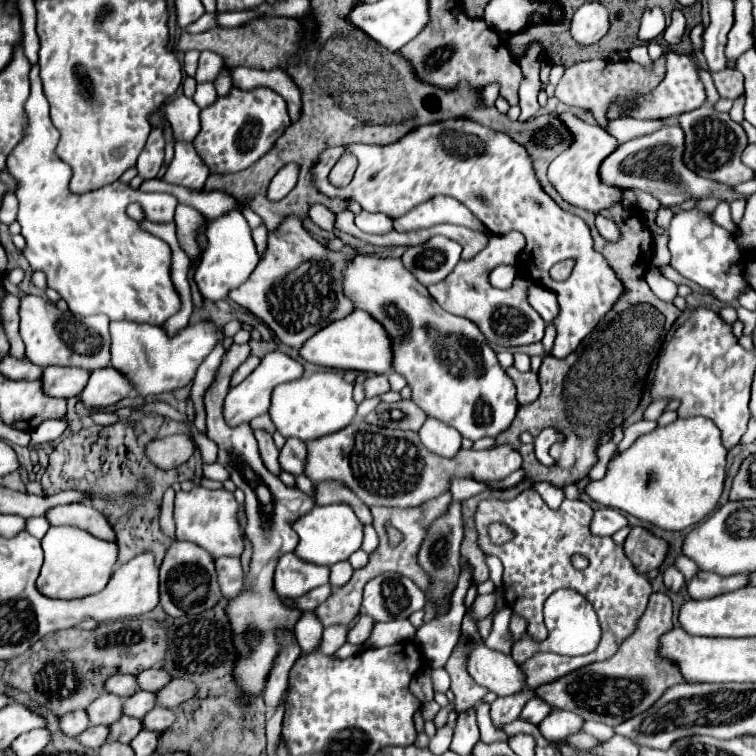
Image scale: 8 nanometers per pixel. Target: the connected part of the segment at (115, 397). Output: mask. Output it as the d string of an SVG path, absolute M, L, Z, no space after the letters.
M101 368L89 376L85 390L77 396L87 408L103 410L131 394L131 384L115 368Z

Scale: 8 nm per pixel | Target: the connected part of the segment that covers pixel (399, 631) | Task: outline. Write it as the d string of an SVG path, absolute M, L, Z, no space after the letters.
M409 620L393 622L375 622L371 636L365 642L365 648L383 648L397 642L407 642L415 638L415 628Z

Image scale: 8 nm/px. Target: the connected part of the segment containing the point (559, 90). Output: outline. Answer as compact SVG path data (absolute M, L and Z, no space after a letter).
M663 56L655 62L653 72L647 72L637 62L579 62L565 70L565 74L555 88L554 96L569 106L579 106L579 108L591 110L597 124L605 128L605 124L611 122L605 116L605 112L607 112L609 104L613 104L613 100L617 100L617 96L639 96L645 92L653 92L653 86L657 86L663 80L663 72L665 72Z

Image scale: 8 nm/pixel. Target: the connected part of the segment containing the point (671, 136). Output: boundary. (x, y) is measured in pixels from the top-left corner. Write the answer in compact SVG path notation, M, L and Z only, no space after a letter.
M679 126L675 128L661 128L653 134L633 138L625 144L621 144L613 154L605 158L601 164L601 180L609 186L617 188L641 188L643 192L653 194L661 204L665 206L679 206L687 200L701 200L701 198L717 198L727 204L733 200L747 200L745 194L737 194L733 186L721 184L717 180L705 180L703 176L697 176L693 170L689 170L683 164L683 148L685 148L685 134Z

